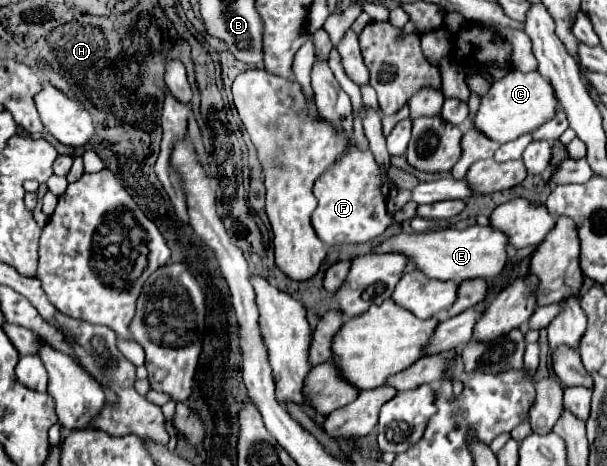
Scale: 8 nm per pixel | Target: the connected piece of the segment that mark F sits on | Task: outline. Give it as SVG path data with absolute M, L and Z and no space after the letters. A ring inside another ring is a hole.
M353 150L329 170L325 170L321 178L317 178L313 194L319 204L311 216L311 224L319 240L331 246L361 244L381 236L393 222L393 218L385 212L385 198L379 190L379 170L375 168L377 166L371 150Z

